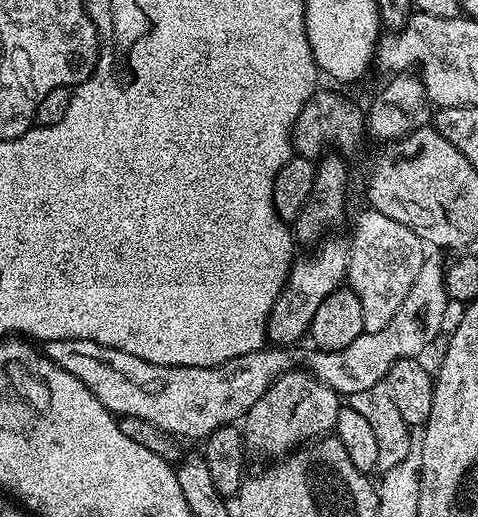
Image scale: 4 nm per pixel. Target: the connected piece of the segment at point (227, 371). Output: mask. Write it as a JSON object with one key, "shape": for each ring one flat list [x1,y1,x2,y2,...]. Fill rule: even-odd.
{"shape":[[433,257,425,258,423,269,419,269,419,274,415,277,415,285,411,285,411,293,407,293,403,305,399,305,399,313,391,317,391,325,387,325,387,329,379,329,379,333,365,333,355,337,355,341,351,341,347,349,338,351,309,349,304,355,301,351,295,351,297,349,269,345,259,351,243,353,243,357,235,357,231,361,220,363,217,367,168,367,148,363,131,353,123,353,123,349,99,345,94,339,51,339,44,344,43,350,47,358,55,361,55,365,67,369,71,377,79,377,79,381,83,381,83,385,87,385,87,389,91,389,91,393,99,397,99,401,113,416,143,417,143,421,151,421,151,425,163,429,168,435,180,437,182,440,201,441,215,429,244,420,251,405,255,405,255,401,259,401,259,397,267,393,270,385,279,377,288,375,298,365,308,374,323,381,323,385,327,385,338,395,348,397,362,392,363,389,370,389,376,383,384,383,385,374,389,372,391,365,395,365,395,361,424,356,424,351,436,341,437,334,445,323,445,314,448,313,449,307,451,308,449,294,445,291,446,270,444,262,441,264]]}

